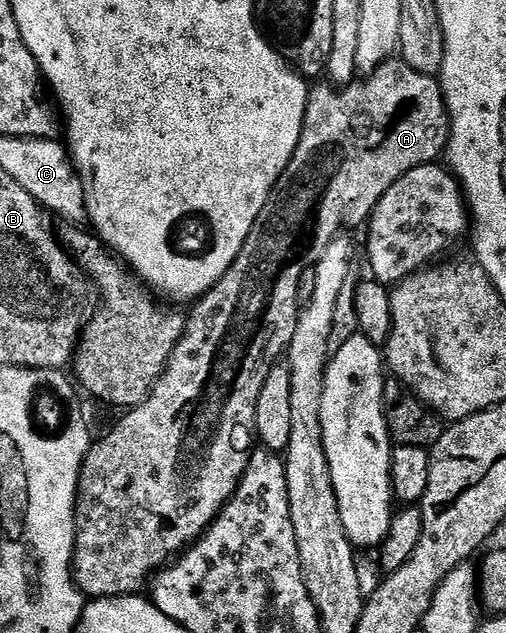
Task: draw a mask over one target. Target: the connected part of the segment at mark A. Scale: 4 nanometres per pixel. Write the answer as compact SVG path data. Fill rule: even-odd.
M393 56L388 59L387 62L383 62L377 70L373 70L371 74L361 77L359 80L353 80L348 83L347 86L341 86L337 88L335 85L327 84L328 86L315 86L313 85L308 92L308 103L306 104L306 112L304 113L304 123L302 124L302 136L298 140L298 148L294 148L294 156L290 156L290 164L286 164L286 168L282 172L282 176L274 184L274 188L270 192L270 196L266 200L266 204L262 208L262 212L258 216L258 220L254 220L254 228L250 228L250 236L246 236L246 244L242 244L242 252L238 252L238 260L234 260L234 264L230 264L230 268L226 272L226 276L222 276L222 280L218 280L218 284L212 287L203 298L199 299L191 307L192 315L189 313L186 318L186 325L184 328L184 335L178 340L178 344L174 348L174 352L170 356L170 360L164 366L162 376L152 386L151 392L148 393L148 398L144 402L139 402L138 405L131 407L127 411L128 414L104 439L93 441L90 449L88 449L88 455L84 458L84 464L80 468L80 486L76 490L76 547L72 553L72 579L75 580L76 586L79 588L80 593L87 596L89 599L93 598L121 598L124 594L136 594L137 592L149 585L150 579L157 572L164 569L169 565L181 552L188 549L213 522L216 521L216 517L220 515L220 511L224 509L224 505L230 501L234 496L234 492L238 488L238 484L242 480L242 476L246 472L248 467L249 457L254 449L254 431L256 425L254 424L254 412L258 408L258 395L262 392L262 384L266 384L266 376L270 376L270 372L276 365L285 357L290 340L294 336L294 328L296 327L296 319L300 317L300 311L302 304L298 300L298 284L302 280L302 272L313 269L316 265L316 261L322 256L322 252L326 252L326 244L330 244L330 240L336 238L336 235L341 233L342 227L340 226L345 222L346 225L363 227L367 223L368 219L372 217L374 208L382 200L382 196L386 192L390 192L390 188L394 184L398 184L398 180L402 180L402 176L406 176L406 172L410 172L414 168L419 166L431 166L437 161L436 158L445 153L448 148L448 127L450 125L448 121L448 105L444 102L444 94L440 90L439 81L431 74L423 74L422 72L415 71L414 68L407 66L399 57Z

